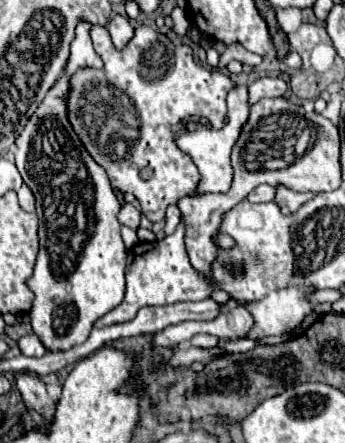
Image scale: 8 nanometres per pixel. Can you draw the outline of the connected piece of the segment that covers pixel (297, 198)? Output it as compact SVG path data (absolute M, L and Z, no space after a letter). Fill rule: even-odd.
M282 185L276 189L276 205L284 209L284 213L294 213L304 201L310 201L312 193L294 193L290 189L284 189Z

